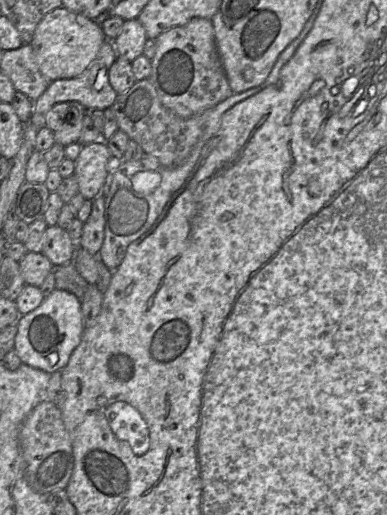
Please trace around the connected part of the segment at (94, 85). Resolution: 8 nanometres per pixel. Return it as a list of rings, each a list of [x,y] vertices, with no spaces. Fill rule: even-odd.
[[[108,40],[101,46],[96,58],[80,75],[73,78],[57,79],[51,81],[46,90],[33,102],[32,115],[28,122],[32,128],[40,129],[45,126],[46,113],[58,103],[79,102],[88,110],[105,110],[113,105],[117,93],[109,83],[109,70],[117,59],[118,54],[112,41]]]

